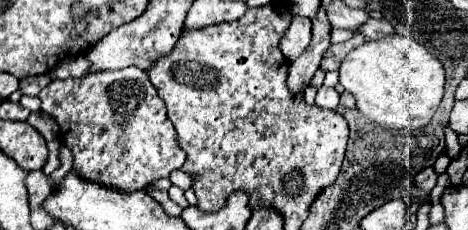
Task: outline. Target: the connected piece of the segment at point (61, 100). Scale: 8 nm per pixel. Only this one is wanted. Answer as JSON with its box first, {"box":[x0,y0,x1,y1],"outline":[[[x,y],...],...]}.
{"box":[39,66,185,190],"outline":[[[129,66],[123,70],[91,72],[81,78],[53,80],[39,92],[41,110],[53,116],[61,126],[61,142],[73,152],[73,170],[87,180],[95,180],[119,190],[143,190],[149,182],[169,176],[185,162],[185,150],[179,146],[175,128],[167,118],[165,104],[151,84],[147,72]]]}

